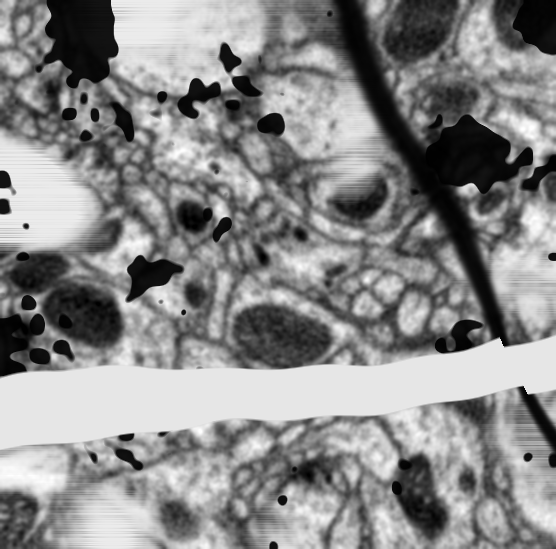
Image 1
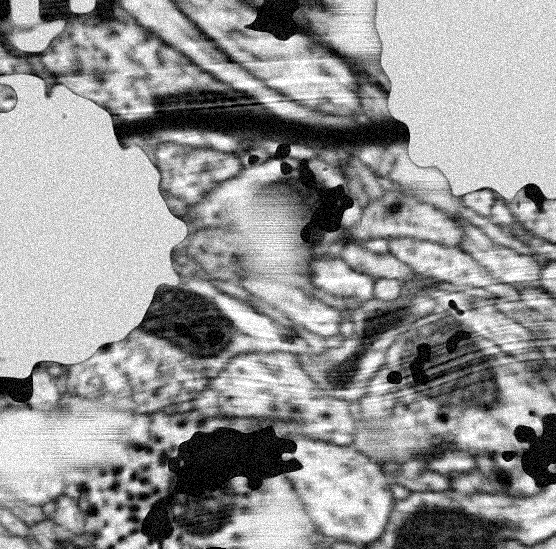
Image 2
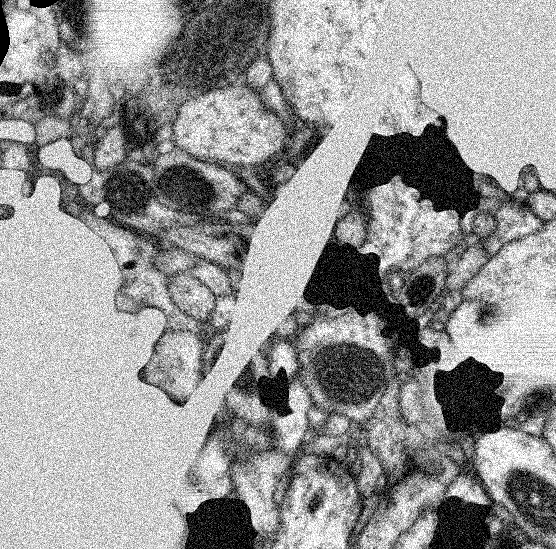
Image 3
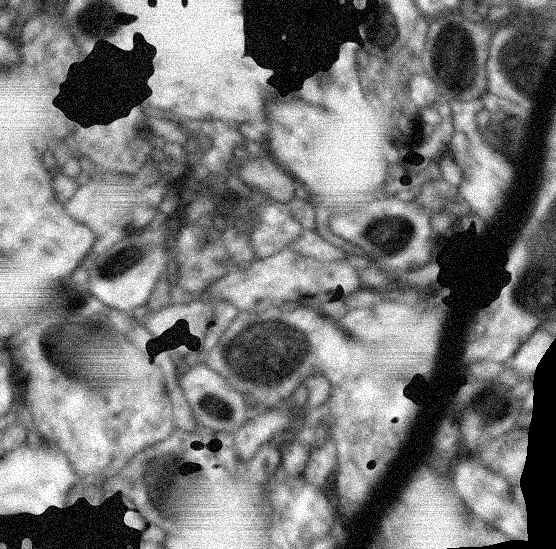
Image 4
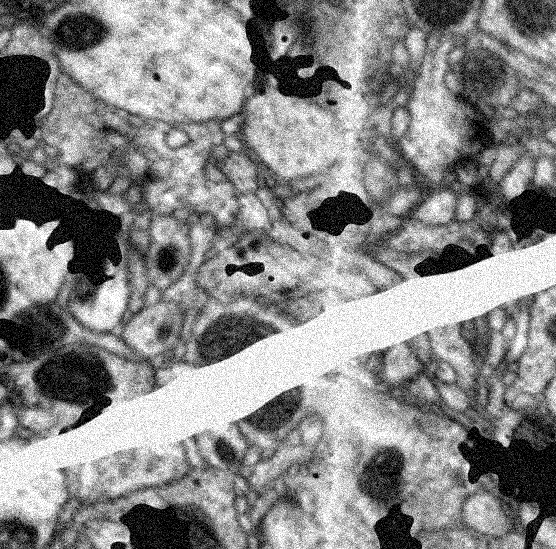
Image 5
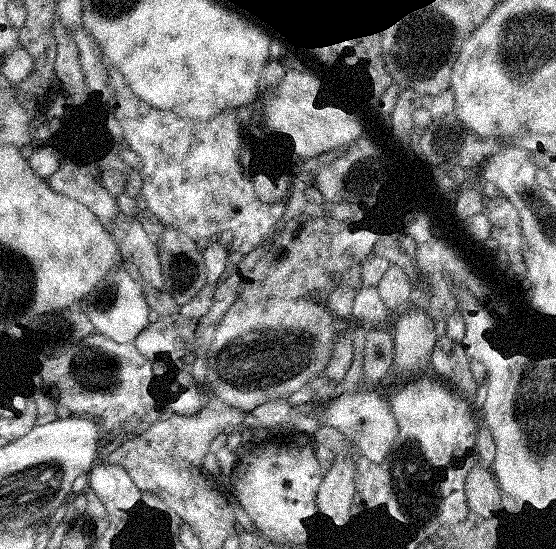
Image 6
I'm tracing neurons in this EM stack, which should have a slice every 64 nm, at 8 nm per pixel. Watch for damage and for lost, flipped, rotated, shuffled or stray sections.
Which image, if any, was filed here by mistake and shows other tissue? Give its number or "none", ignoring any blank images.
2

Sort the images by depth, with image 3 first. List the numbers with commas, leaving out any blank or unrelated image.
3, 6, 1, 5, 4

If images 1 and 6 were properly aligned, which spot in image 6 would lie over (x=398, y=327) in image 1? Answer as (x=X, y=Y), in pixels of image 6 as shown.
(x=399, y=342)

